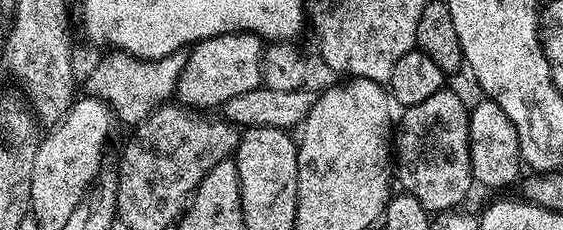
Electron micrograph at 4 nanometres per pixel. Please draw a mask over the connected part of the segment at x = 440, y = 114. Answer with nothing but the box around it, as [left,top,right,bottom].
[394,87,474,213]

